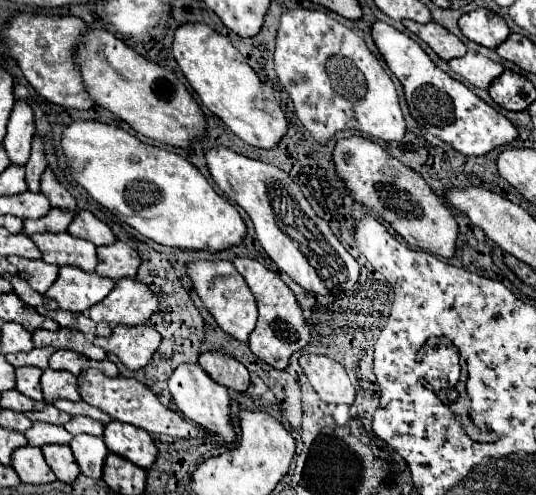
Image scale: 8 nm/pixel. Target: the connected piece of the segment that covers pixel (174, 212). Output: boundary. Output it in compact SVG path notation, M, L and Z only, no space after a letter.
M97 121L71 123L63 133L61 147L65 151L73 179L97 203L107 207L113 215L117 215L123 223L131 225L143 237L167 247L177 247L185 251L211 251L211 253L225 251L233 245L243 243L247 227L241 215L237 213L237 209L231 203L227 203L221 195L217 195L215 189L209 185L209 181L199 173L199 169L193 167L181 155L155 145L143 145L127 131Z

